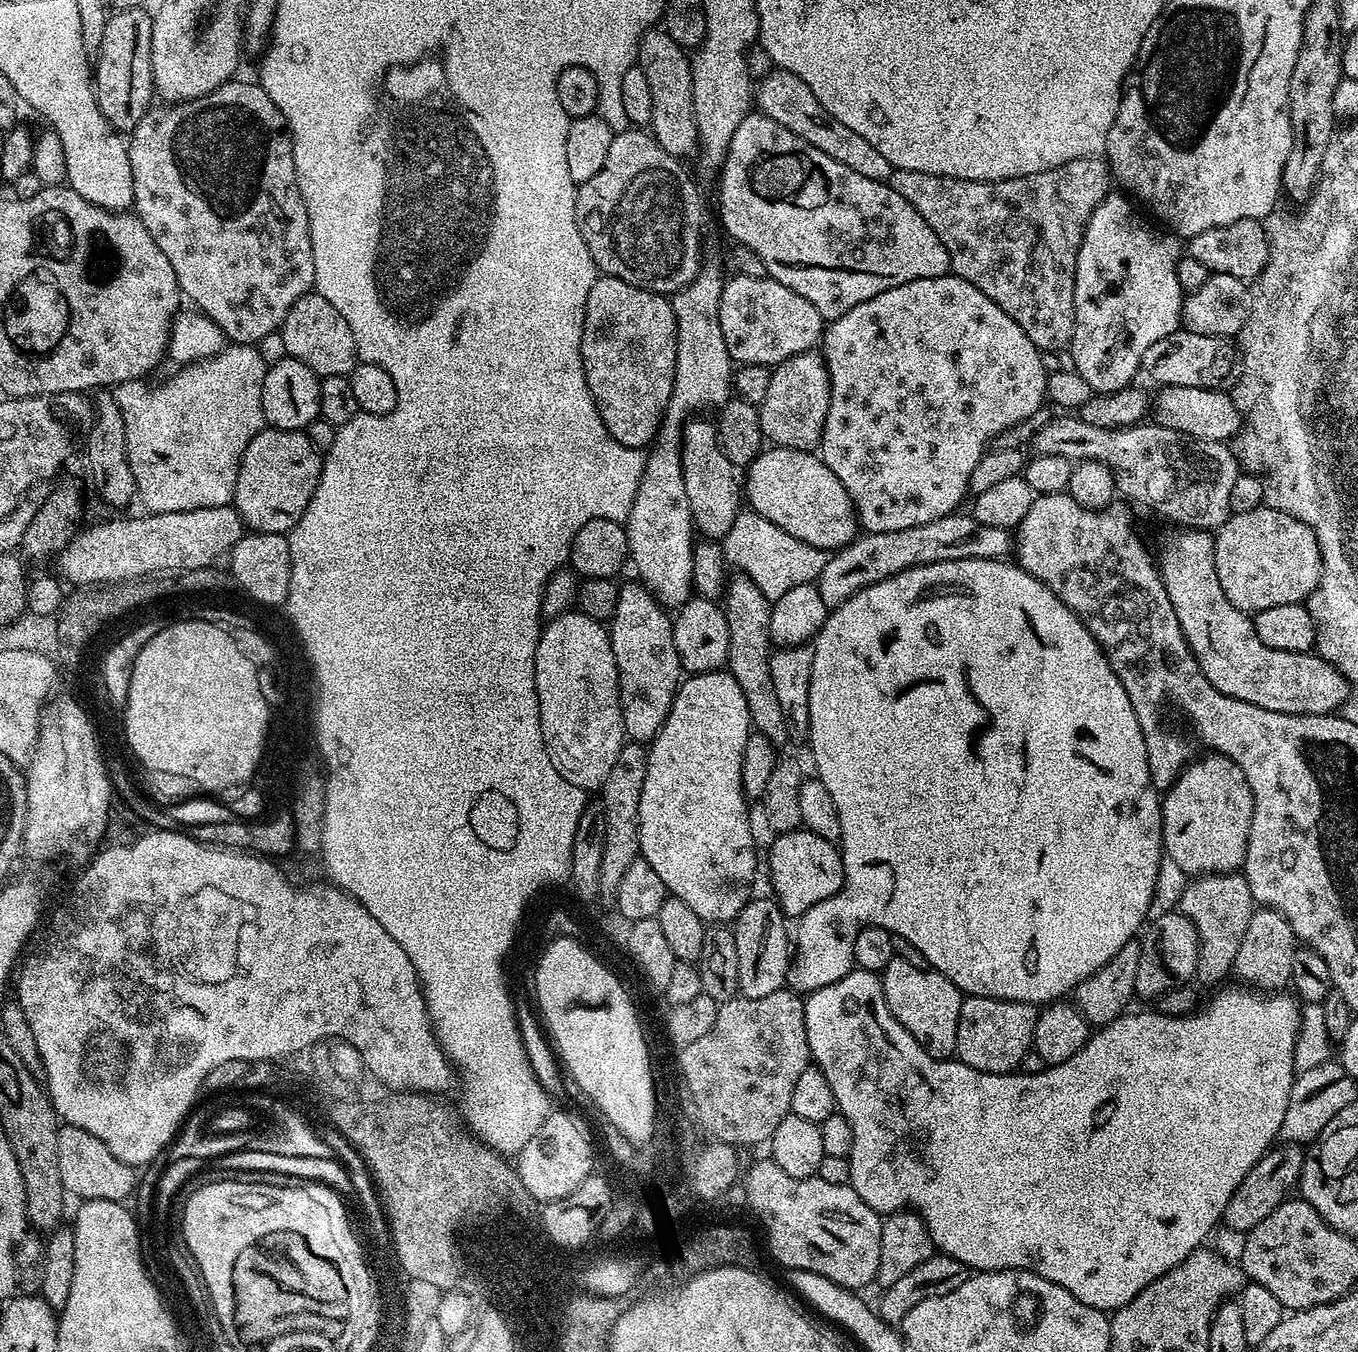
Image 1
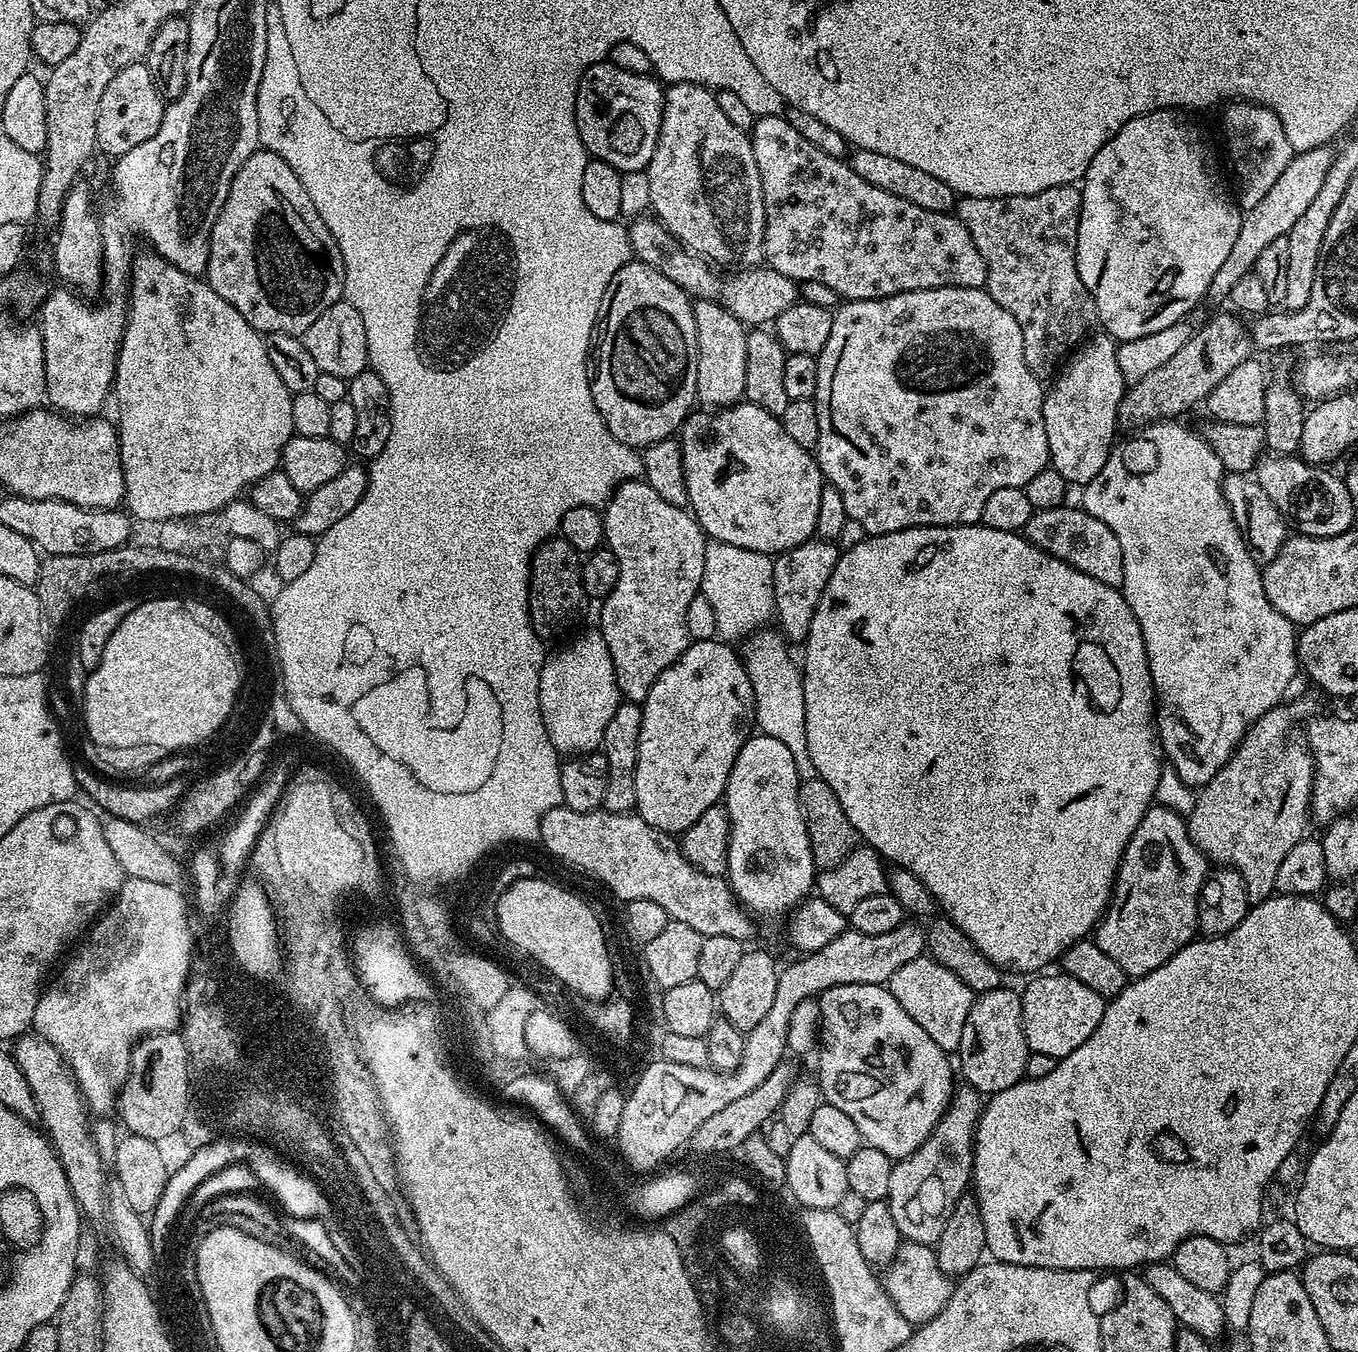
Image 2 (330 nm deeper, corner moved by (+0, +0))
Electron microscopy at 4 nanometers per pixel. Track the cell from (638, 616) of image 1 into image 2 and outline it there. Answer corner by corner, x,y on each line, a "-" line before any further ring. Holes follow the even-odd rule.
633,478
618,484
602,515
606,546
614,558
618,558
618,586
614,586
612,593
604,597
599,605
598,631
609,647
621,697
629,704
643,705
662,670
672,665
689,646
686,609
700,595
709,541
687,507
670,506
670,502
665,502
643,478

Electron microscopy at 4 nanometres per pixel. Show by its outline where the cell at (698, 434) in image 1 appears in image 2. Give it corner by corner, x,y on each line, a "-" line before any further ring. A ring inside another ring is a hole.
696,300
692,305
692,313
698,350
697,401
712,410
741,403
746,386
746,338
749,329
718,300

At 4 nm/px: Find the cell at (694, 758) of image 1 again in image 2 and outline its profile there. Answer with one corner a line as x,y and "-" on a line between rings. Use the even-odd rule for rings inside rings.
719,638
697,640
654,682
643,702
642,734
638,742
635,811
650,826
669,834
682,834
710,806
721,803
738,750
747,742
756,722
756,703
741,653

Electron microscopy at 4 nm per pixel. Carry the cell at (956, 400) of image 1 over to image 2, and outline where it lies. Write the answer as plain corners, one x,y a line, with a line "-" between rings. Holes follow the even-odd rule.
931,288
930,290
903,292
877,300
850,300
841,303
840,307
835,309
832,318
830,338
826,338
826,346
822,346
816,361
818,362
818,390
815,398
818,410
818,442
814,449
816,462
820,465
820,472
824,475
825,481
832,488
838,490
838,494
842,494
842,502
846,505
848,519
860,523
869,536
881,536
907,528
945,528
955,524
979,524
982,518
982,506
986,506
986,501
990,498
990,494
994,494
994,490
1002,490
1002,486
1023,488
1026,482
1030,482
1030,478
1034,478
1034,474
1049,467
1046,422
1042,418
1045,385
1032,373
1030,366
1026,366
1022,330
1018,326
1018,322
1014,322
1014,314
1010,314
1010,310
1002,310
1002,306
998,306
998,302
994,302
992,295
984,288

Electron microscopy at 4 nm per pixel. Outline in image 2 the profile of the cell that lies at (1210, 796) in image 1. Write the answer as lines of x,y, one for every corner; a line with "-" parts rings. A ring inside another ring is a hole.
1175,419
1161,420
1148,428
1133,431
1132,436
1124,445
1113,447
1112,453
1106,458
1106,466
1098,470
1098,474
1083,485
1079,503
1098,522
1106,522
1110,530
1114,530
1114,538
1118,538
1118,546
1122,546
1122,574
1124,575
1124,601
1130,606
1134,618
1138,618
1138,626
1142,630
1142,642
1146,646
1146,658
1152,675
1152,691
1155,703
1158,705
1158,739
1163,755
1170,763
1171,771
1182,778
1194,790
1208,784
1222,766
1226,766
1234,750
1242,742
1242,738
1262,714
1285,699
1288,687
1292,684
1296,672
1298,676
1298,661
1296,658
1296,641
1298,639
1297,625
1291,624
1285,616
1278,614
1274,606
1270,606
1270,598
1266,598
1264,577
1261,565
1244,542
1244,535
1232,517
1232,507
1224,497
1224,477
1226,475
1218,454
1205,442
1199,431
1191,432
1186,425

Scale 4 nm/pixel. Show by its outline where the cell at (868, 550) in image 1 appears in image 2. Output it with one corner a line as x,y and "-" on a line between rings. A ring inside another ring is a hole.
1068,507
1033,511
1030,522
1026,522
1022,530
1024,539
1038,546
1038,550
1074,566
1074,570
1082,570
1082,574
1090,574
1090,578
1098,578
1098,582
1106,582
1111,588
1123,589
1122,546
1118,546
1114,530
1110,530
1106,522
1098,522
1098,518
1084,511
1083,507

